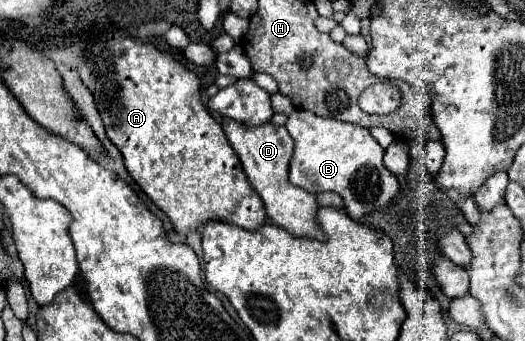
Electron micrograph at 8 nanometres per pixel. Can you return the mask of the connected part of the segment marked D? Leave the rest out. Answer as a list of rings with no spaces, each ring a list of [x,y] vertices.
[[[221,119],[221,125],[231,147],[241,159],[241,165],[249,177],[249,183],[265,203],[267,219],[283,227],[285,231],[289,231],[293,237],[305,235],[305,237],[321,239],[321,231],[317,229],[317,223],[315,223],[315,215],[319,209],[319,205],[315,203],[315,195],[291,185],[287,177],[285,167],[289,165],[293,155],[293,139],[287,133],[287,129],[275,127],[271,121],[263,123],[261,127],[249,127],[245,123],[237,123],[235,119]]]

